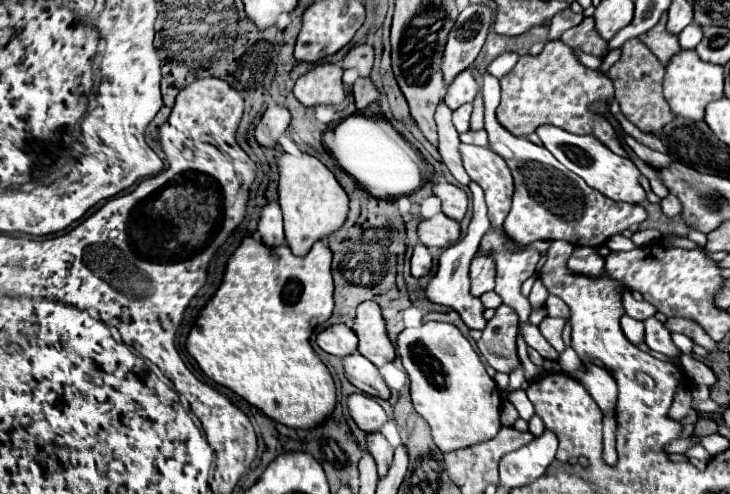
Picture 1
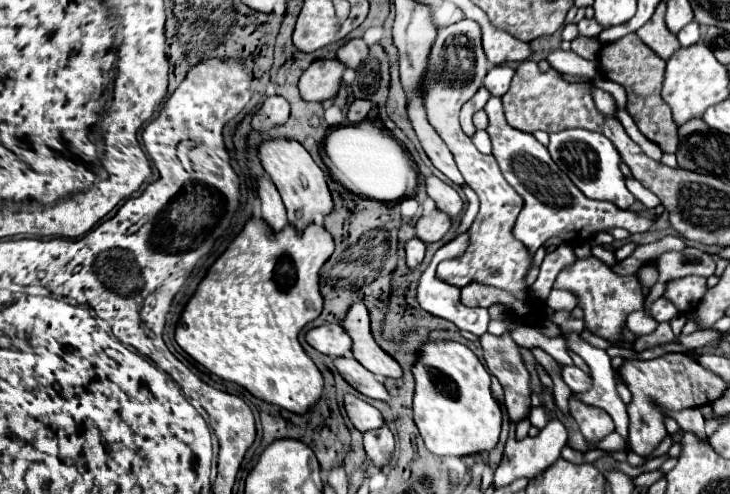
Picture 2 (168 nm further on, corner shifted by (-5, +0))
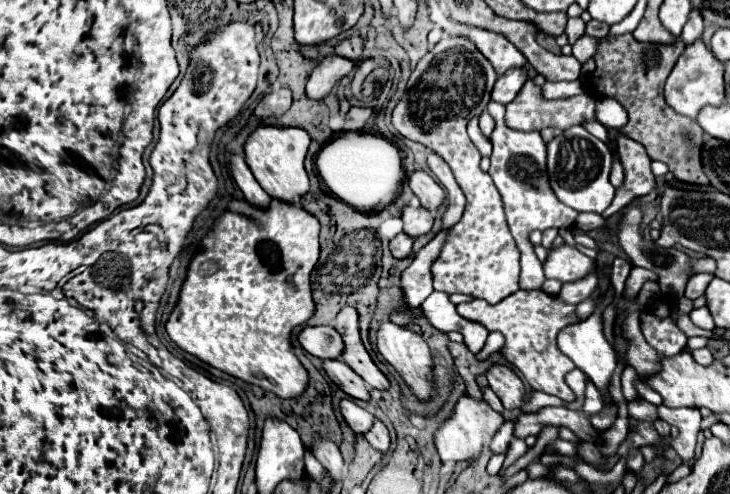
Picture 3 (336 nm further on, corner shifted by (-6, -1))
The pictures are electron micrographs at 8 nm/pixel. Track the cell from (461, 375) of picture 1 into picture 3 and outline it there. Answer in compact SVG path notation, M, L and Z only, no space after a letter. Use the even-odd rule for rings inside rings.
M462 394L454 410L448 414L448 418L440 422L440 428L434 432L434 446L442 462L474 460L482 452L486 438L492 438L500 430L502 424L504 424L502 414L492 410L484 398L472 398L470 394Z

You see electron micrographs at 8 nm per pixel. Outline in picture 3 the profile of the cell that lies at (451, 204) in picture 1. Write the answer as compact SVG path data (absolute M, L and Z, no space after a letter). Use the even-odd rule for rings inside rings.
M418 170L418 172L412 172L408 176L408 184L412 188L412 192L420 198L422 206L430 212L436 212L444 200L446 200L446 192L444 188L424 170Z

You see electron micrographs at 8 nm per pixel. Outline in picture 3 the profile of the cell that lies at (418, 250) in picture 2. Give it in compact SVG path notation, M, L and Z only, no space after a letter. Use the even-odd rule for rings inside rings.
M398 234L396 238L392 238L390 242L390 250L392 250L392 256L398 258L398 260L404 260L412 254L412 244L414 244L414 238L410 238L408 234Z

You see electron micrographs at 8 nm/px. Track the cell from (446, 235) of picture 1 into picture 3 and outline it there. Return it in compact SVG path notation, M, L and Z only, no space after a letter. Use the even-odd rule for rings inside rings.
M406 206L402 210L402 220L404 220L404 232L412 238L424 236L432 230L434 226L434 216L426 208L410 208Z

